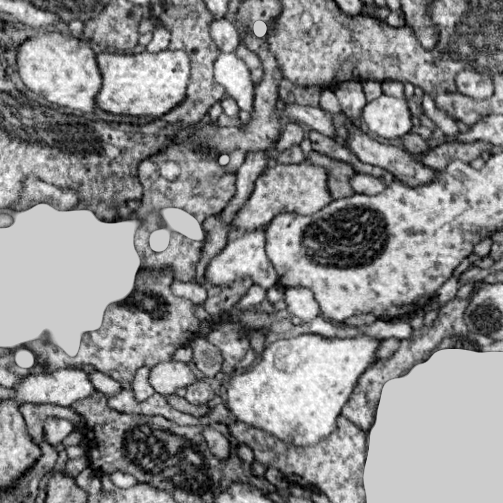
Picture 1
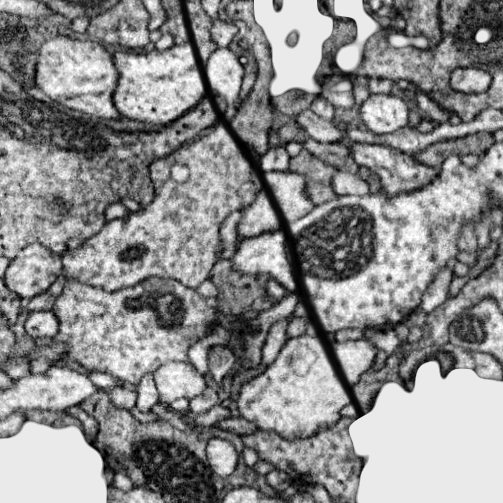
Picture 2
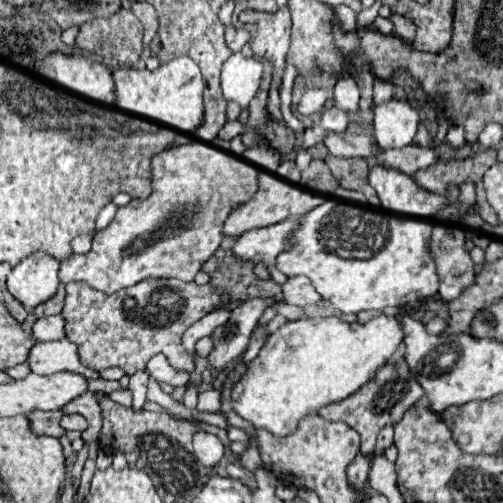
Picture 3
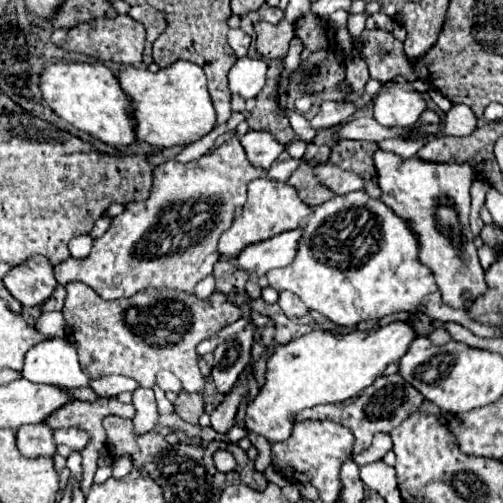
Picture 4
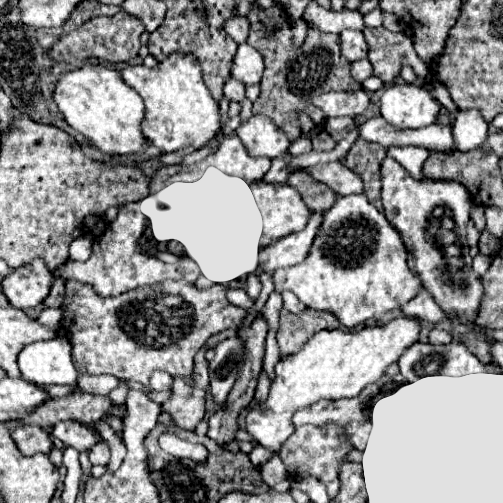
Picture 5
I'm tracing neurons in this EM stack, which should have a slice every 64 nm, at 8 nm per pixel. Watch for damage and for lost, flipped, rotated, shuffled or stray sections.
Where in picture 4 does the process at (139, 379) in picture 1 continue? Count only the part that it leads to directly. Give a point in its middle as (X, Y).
(147, 416)

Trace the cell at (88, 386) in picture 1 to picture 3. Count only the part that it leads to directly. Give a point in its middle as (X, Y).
(47, 393)

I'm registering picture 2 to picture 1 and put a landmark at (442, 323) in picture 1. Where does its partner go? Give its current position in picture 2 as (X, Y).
(424, 333)

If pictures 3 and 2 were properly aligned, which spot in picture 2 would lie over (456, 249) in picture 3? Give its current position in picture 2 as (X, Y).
(442, 260)

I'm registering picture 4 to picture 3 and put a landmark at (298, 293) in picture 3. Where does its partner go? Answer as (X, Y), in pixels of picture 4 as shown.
(291, 309)

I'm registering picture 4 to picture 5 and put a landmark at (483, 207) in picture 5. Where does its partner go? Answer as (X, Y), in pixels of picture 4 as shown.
(485, 194)

